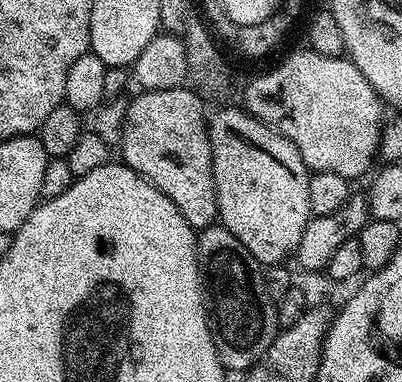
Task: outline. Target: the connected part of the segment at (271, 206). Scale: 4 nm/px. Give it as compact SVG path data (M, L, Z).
M245 107L222 108L211 115L208 120L210 130L210 149L212 150L212 170L216 182L216 202L218 203L218 220L223 228L227 228L252 254L259 265L281 265L298 251L300 234L304 234L304 226L312 215L308 202L308 182L311 171L306 167L304 158L300 158L300 150L281 136L275 128L269 128L246 111Z

